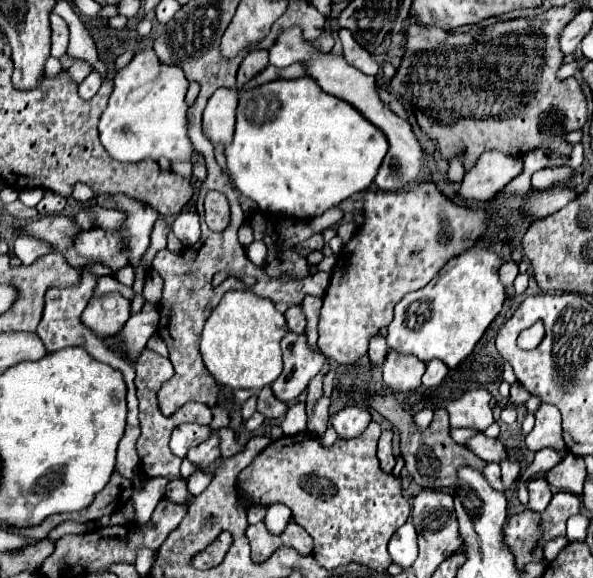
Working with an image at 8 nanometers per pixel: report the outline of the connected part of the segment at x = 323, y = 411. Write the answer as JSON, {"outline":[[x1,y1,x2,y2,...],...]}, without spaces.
{"outline":[[320,399,316,403,316,409,314,409,314,417,308,419,308,429,316,435,322,435,328,427,328,407,330,407,330,399]]}

